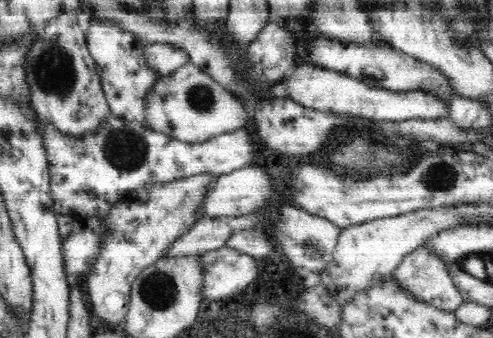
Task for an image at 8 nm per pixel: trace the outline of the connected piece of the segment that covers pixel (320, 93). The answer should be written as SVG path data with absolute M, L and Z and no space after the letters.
M310 65L300 66L298 70L294 68L293 71L284 77L288 96L309 110L322 110L322 112L332 114L352 114L352 117L362 116L374 121L449 118L449 101L438 100L434 95L428 95L420 89L394 93L386 89L370 87L360 80L331 69L320 70Z

